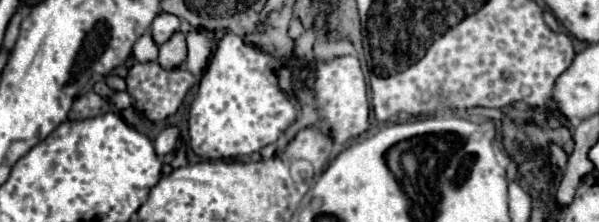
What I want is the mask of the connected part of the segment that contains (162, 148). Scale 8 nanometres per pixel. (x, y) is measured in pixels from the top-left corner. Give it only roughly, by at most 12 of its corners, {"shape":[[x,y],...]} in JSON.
{"shape":[[166,127],[156,143],[156,155],[162,159],[174,151],[178,127]]}

